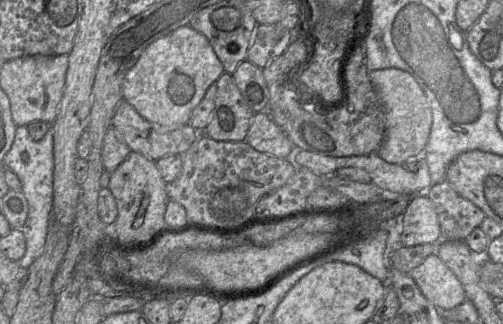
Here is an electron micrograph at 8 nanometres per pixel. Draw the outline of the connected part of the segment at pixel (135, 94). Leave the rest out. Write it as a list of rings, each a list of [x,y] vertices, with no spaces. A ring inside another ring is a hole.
[[[185,25],[146,47],[122,81],[122,97],[145,120],[164,128],[178,128],[189,123],[193,109],[222,73],[223,65],[207,37]]]

